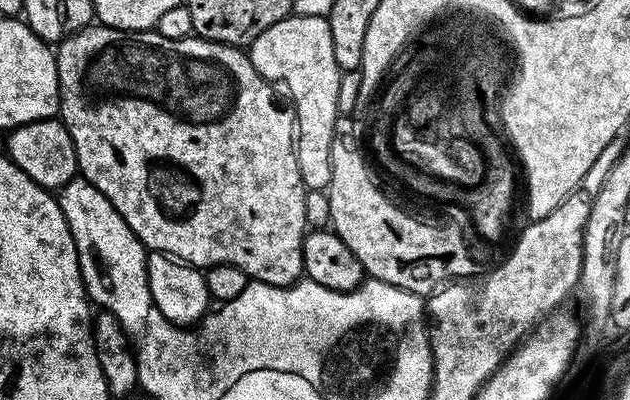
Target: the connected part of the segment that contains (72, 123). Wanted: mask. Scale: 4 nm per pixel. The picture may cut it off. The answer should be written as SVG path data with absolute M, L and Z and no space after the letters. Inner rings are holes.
M90 25L81 31L76 31L74 35L68 35L67 38L56 44L55 54L57 56L57 76L59 77L59 118L65 124L65 128L71 133L71 141L75 145L75 157L77 158L77 169L80 178L87 180L91 185L95 185L95 189L99 189L99 193L103 193L103 197L107 197L107 201L111 201L111 205L115 205L115 209L123 217L123 221L127 221L129 228L141 238L141 244L145 248L153 253L172 255L174 259L179 259L182 263L187 263L190 267L198 269L231 265L235 269L243 269L243 273L247 273L250 280L266 283L267 285L275 285L276 287L289 287L292 283L296 283L298 279L302 278L305 269L303 265L303 241L307 234L303 201L305 200L307 188L303 177L299 173L297 144L295 142L295 115L288 106L285 106L286 108L281 107L276 93L273 92L274 84L270 80L264 79L257 72L255 65L250 61L248 54L244 50L228 47L226 43L212 43L206 39L196 37L187 39L163 37L156 29L152 31L120 31L114 27Z

